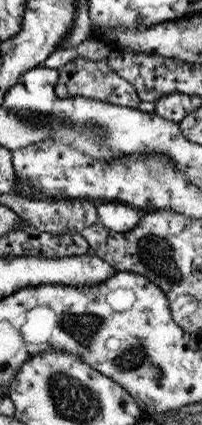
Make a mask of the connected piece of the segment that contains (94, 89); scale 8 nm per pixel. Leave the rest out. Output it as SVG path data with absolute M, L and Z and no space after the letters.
M84 57L72 59L62 68L58 68L58 84L54 91L59 98L82 96L135 109L141 101L134 86L128 82L128 79L118 76L106 60L89 61Z

